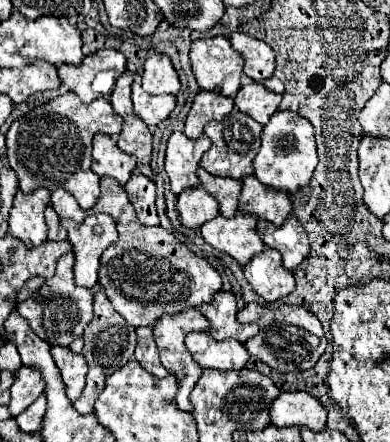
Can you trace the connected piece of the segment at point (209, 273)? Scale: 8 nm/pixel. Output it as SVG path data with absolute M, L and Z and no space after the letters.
M101 178L101 194L97 204L89 210L75 206L75 198L67 190L53 190L51 204L59 218L83 218L95 212L107 212L115 218L119 240L101 256L99 282L113 308L125 316L131 326L153 326L163 314L175 314L189 306L211 302L215 292L221 290L221 276L205 258L193 254L161 226L145 226L137 220L125 188L119 182L113 182L113 178Z

